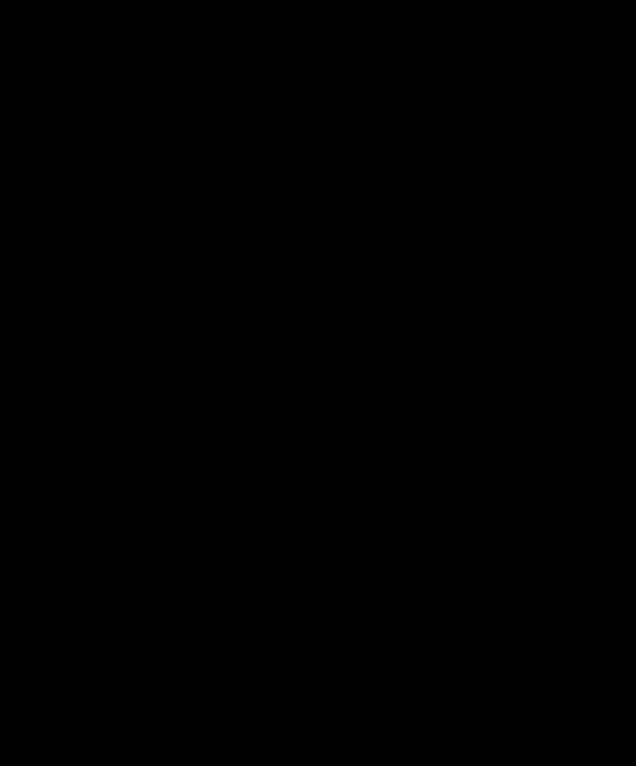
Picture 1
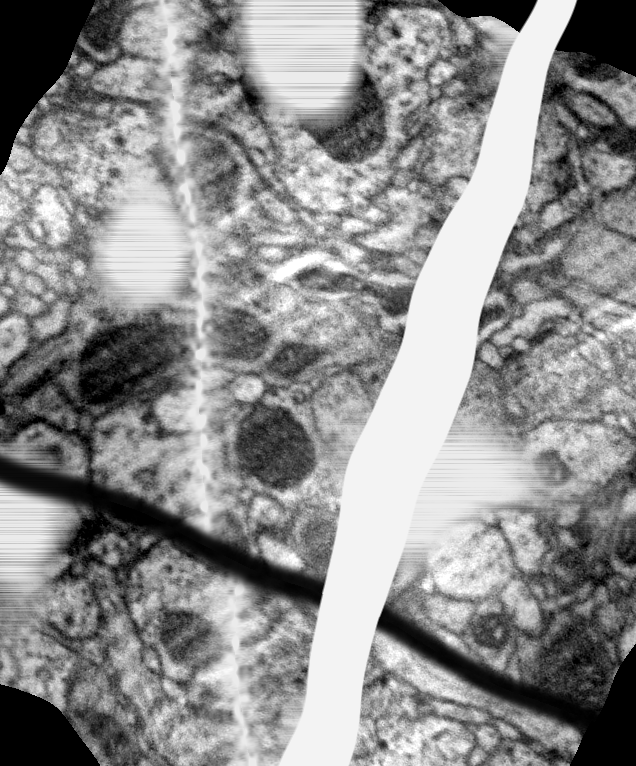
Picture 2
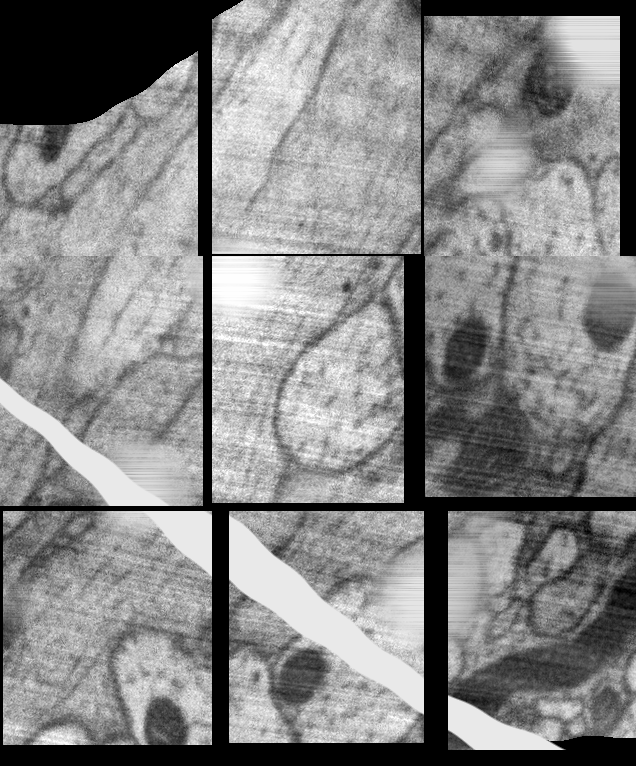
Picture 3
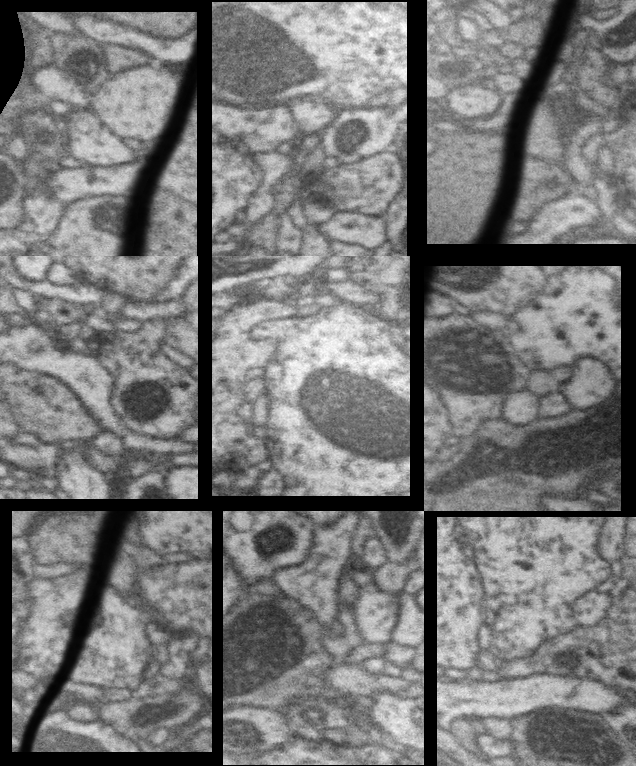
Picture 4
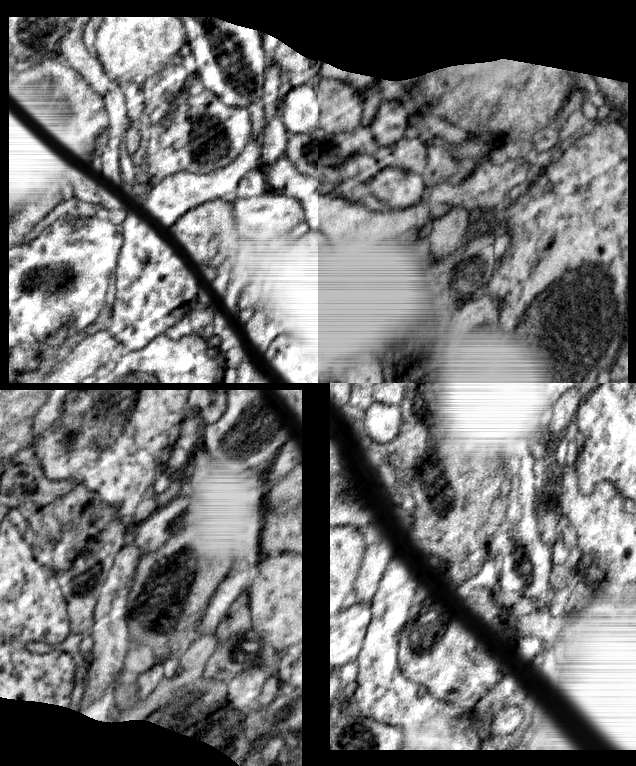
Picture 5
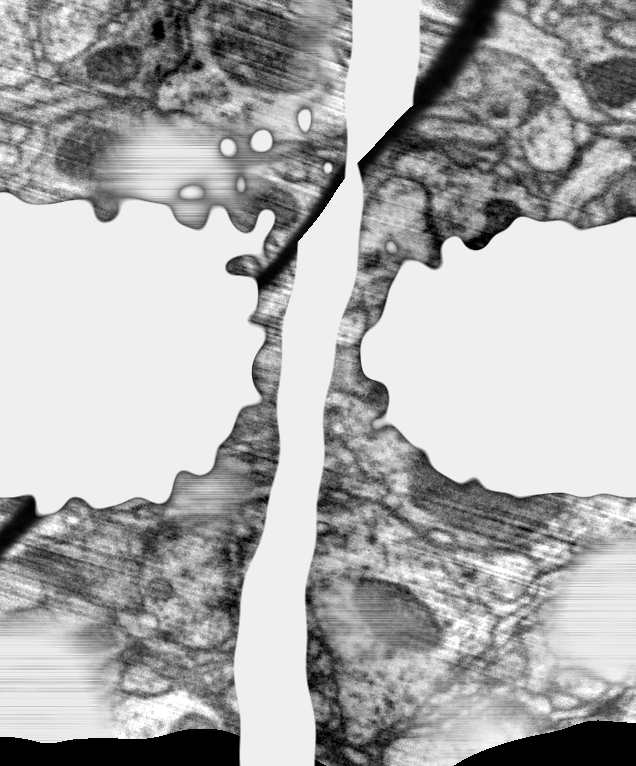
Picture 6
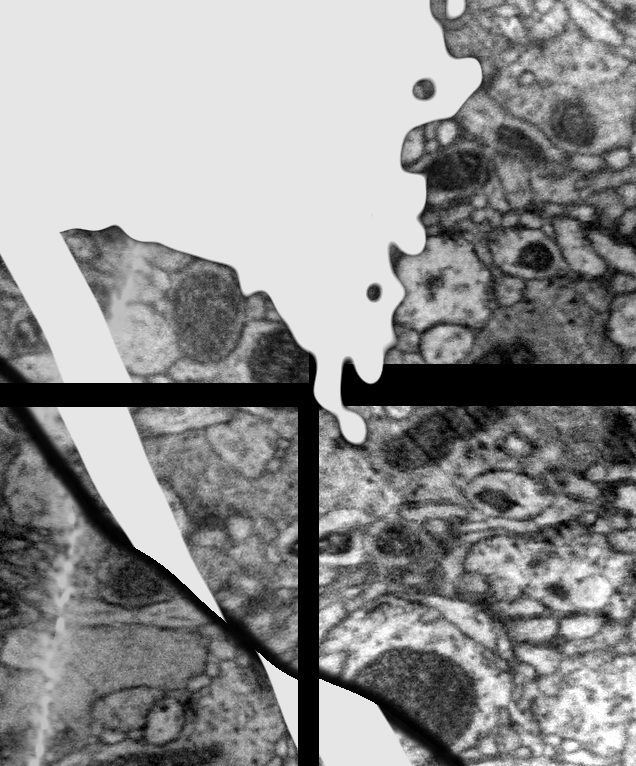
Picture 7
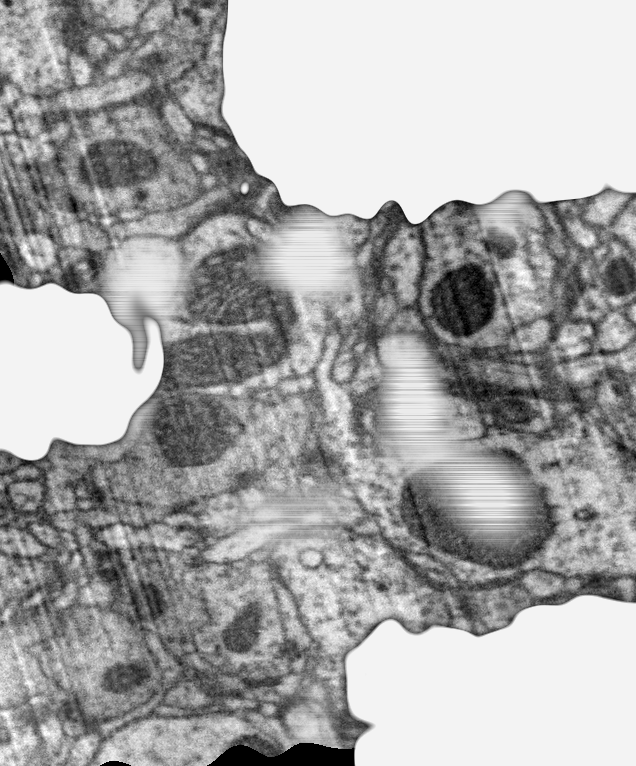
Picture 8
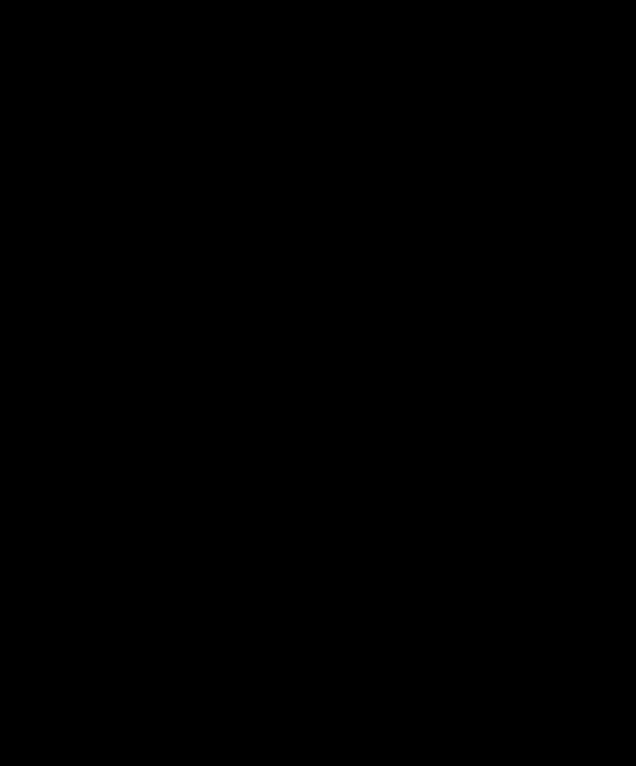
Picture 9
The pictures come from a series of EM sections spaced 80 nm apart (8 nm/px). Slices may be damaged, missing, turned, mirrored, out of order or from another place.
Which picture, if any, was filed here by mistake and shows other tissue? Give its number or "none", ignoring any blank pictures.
3

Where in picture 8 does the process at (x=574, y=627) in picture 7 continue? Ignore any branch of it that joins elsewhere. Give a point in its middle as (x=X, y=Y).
(x=544, y=586)

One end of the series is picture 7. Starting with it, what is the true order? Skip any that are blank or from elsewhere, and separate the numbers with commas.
7, 2, 4, 5, 6, 8

